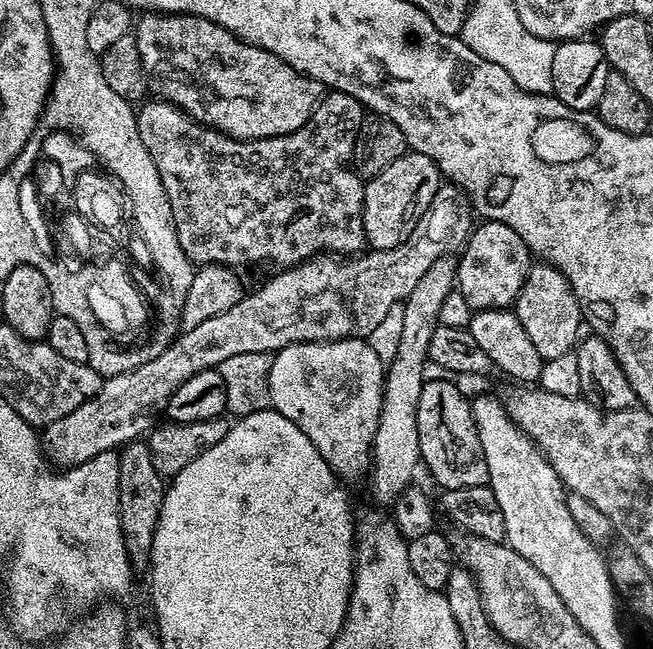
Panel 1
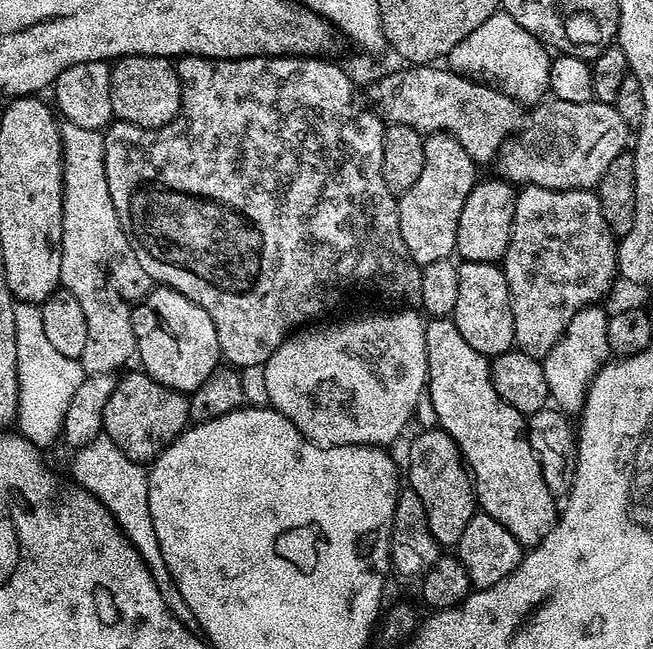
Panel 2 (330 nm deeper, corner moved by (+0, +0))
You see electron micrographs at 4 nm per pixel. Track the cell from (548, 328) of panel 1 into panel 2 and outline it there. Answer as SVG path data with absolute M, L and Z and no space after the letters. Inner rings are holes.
M533 184L521 187L516 194L516 205L514 206L514 226L510 234L510 246L506 250L502 267L506 274L506 282L510 290L510 306L514 314L514 338L515 347L521 352L530 354L535 360L543 361L544 355L549 352L562 338L566 326L570 326L570 318L578 314L578 310L589 306L596 306L601 303L600 299L612 288L612 283L617 283L618 269L616 267L616 249L618 247L617 237L607 225L606 218L602 214L602 206L599 205L599 198L595 191L586 188L571 188L570 190L550 190Z

